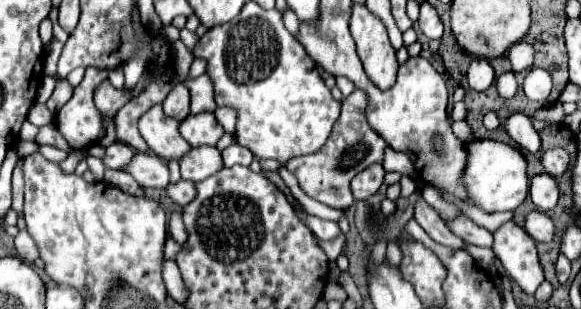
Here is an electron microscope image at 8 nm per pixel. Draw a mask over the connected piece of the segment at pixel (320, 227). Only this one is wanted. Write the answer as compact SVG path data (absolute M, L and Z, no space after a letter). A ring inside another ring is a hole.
M296 210L296 214L298 214L298 218L300 218L302 222L306 222L306 224L314 230L314 234L316 234L318 238L322 238L322 240L332 240L332 238L336 238L336 236L340 234L340 228L338 228L336 222L310 216L310 214L306 214L304 210Z

